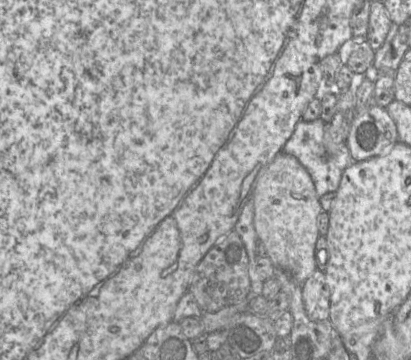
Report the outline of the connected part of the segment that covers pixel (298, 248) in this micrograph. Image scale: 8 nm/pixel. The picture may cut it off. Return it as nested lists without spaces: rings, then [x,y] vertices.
[[[279,152],[255,176],[249,197],[254,202],[254,227],[276,270],[285,271],[303,284],[317,269],[315,245],[319,237],[318,216],[322,211],[314,183],[306,168],[292,155]]]

